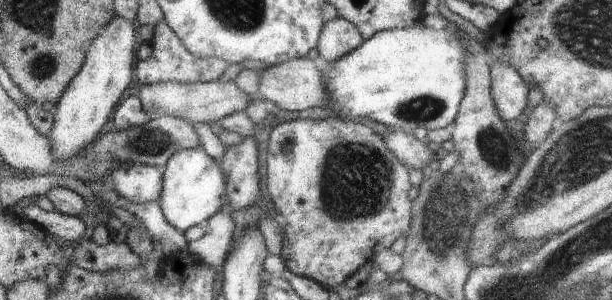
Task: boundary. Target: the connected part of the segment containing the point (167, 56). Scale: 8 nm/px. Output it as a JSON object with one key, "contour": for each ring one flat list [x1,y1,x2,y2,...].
{"contour":[[163,20,154,31,154,38,150,41,152,46,152,55,145,61,137,63,134,74,140,84,170,84,173,82,214,82,218,80,227,70,228,63,222,59,212,58,198,58,192,56,186,50,186,47,182,46,180,39,176,38,176,35,172,32,172,29]]}

